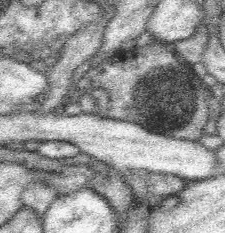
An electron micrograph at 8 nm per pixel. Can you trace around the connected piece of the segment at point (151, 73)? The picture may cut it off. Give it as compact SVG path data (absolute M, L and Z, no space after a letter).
M152 41L137 47L132 44L102 61L76 81L75 89L105 88L109 94L106 117L136 122L147 130L173 138L199 140L209 118L206 84L198 78L192 64L182 60L166 43Z

